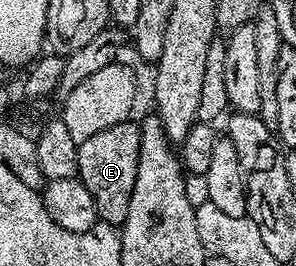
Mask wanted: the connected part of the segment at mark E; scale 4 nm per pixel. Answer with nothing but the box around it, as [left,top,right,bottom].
[77,121,140,224]

